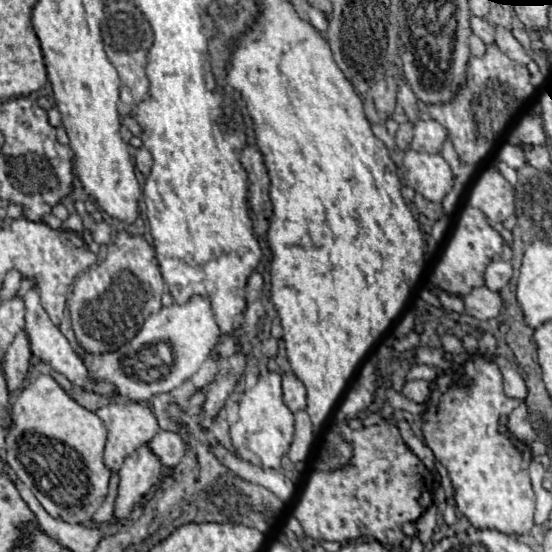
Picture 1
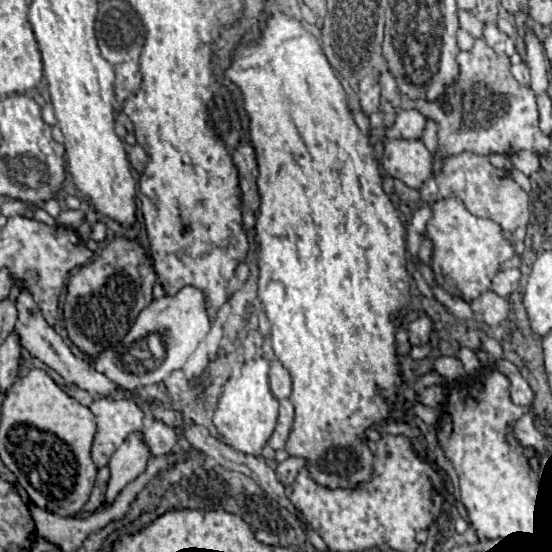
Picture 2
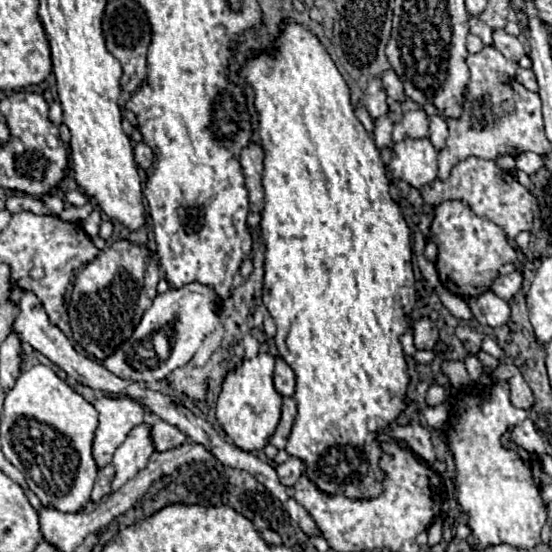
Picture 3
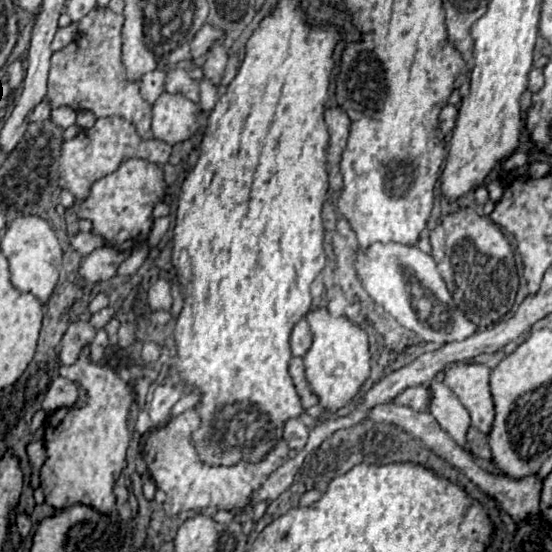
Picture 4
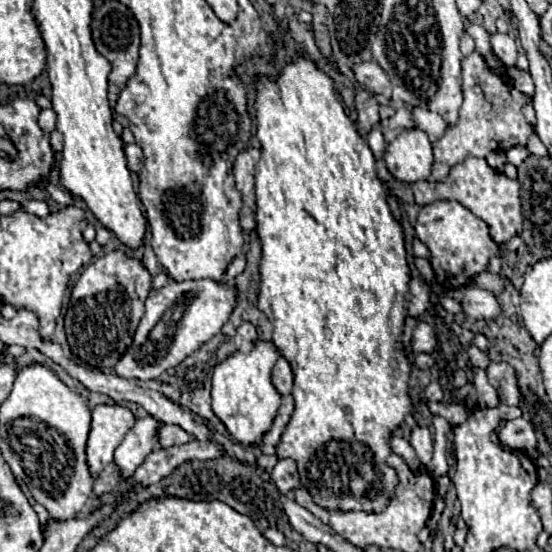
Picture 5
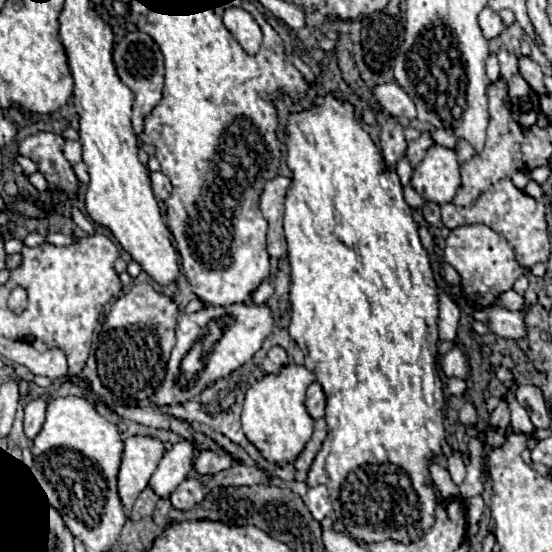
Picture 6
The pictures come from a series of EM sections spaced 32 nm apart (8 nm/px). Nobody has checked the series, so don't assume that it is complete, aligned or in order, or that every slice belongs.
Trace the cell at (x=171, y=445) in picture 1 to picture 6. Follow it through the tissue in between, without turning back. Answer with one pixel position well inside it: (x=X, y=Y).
(x=206, y=463)

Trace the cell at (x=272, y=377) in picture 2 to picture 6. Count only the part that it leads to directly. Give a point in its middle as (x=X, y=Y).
(x=315, y=396)

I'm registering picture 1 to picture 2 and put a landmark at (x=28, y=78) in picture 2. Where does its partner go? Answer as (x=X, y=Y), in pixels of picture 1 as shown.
(x=33, y=81)

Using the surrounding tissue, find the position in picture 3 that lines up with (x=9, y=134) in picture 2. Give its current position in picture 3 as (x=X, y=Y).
(x=16, y=130)

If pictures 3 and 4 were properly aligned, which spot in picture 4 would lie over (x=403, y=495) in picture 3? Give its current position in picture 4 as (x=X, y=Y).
(x=181, y=454)

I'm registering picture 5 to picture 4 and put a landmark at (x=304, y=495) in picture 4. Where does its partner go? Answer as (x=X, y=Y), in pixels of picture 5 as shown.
(x=278, y=535)

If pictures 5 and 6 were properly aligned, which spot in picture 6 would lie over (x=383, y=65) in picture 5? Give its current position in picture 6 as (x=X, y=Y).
(x=408, y=89)

